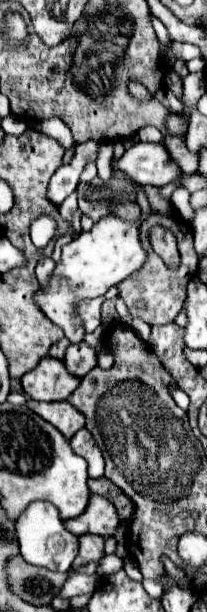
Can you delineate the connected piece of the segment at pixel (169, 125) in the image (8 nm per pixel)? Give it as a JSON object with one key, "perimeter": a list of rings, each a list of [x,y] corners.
{"perimeter":[[[169,114],[165,120],[165,128],[169,134],[179,134],[179,136],[187,134],[187,122],[179,114]]]}

